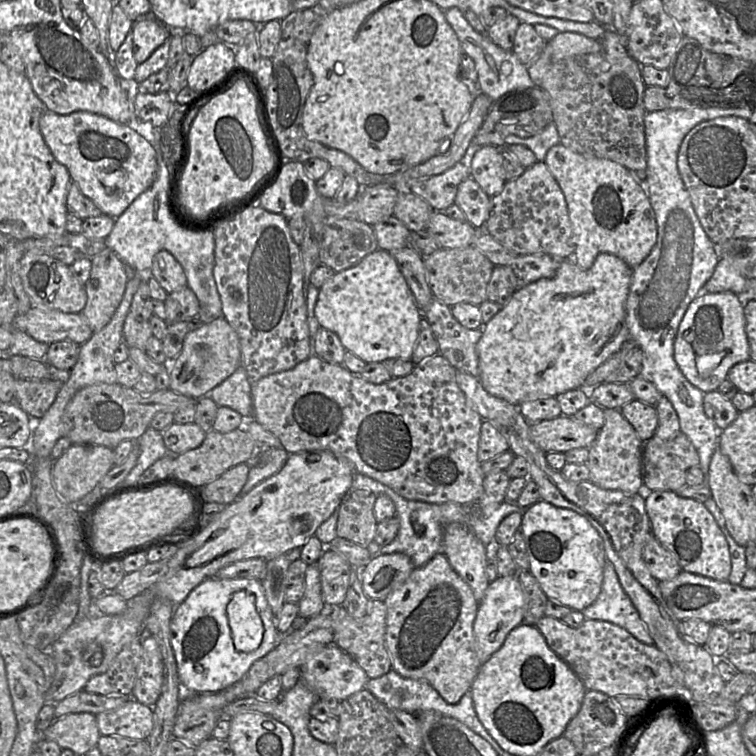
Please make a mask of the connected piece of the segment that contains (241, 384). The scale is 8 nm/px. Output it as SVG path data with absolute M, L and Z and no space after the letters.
M243 366L209 391L204 397L212 399L219 407L228 407L239 412L244 418L252 418L252 380Z

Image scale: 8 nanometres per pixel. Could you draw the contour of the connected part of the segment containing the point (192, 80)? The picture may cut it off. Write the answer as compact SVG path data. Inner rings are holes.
M217 42L194 56L187 76L187 87L195 92L212 88L242 67L236 64L234 47Z

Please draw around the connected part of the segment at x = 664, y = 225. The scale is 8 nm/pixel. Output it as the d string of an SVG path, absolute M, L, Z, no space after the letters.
M691 108L648 112L644 118L647 175L643 185L657 222L657 240L645 260L632 269L626 300L626 325L631 339L642 350L639 377L651 382L673 405L685 434L699 457L704 484L712 455L719 447L721 431L704 411L704 395L692 385L674 359L674 341L679 324L690 303L702 293L719 261L716 244L704 231L694 210L677 166L680 145L687 133L699 123L719 117L738 116L749 121L753 108Z

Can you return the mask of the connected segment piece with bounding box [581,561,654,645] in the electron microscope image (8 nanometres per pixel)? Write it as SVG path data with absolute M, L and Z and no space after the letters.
M607 561L601 592L596 601L581 611L588 620L602 620L627 630L633 637L646 645L653 645L645 623L623 590L614 566Z

